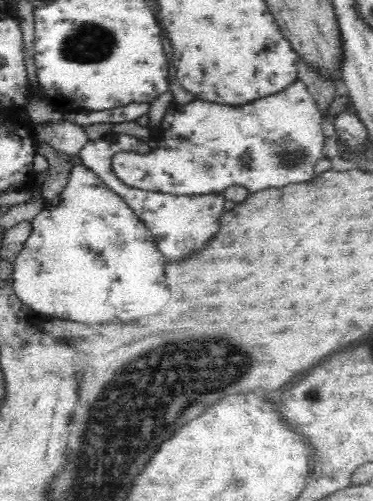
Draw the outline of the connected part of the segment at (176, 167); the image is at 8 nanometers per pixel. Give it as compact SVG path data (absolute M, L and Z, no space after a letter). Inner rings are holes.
M297 80L286 90L251 101L247 105L213 105L207 101L192 101L178 104L173 101L171 109L159 128L153 133L157 147L149 153L119 152L113 156L112 166L115 175L131 188L166 194L184 196L203 195L203 193L221 193L231 185L243 185L251 193L257 193L267 187L283 187L289 183L309 181L315 175L315 165L323 151L325 135L321 126L324 117L307 86Z

